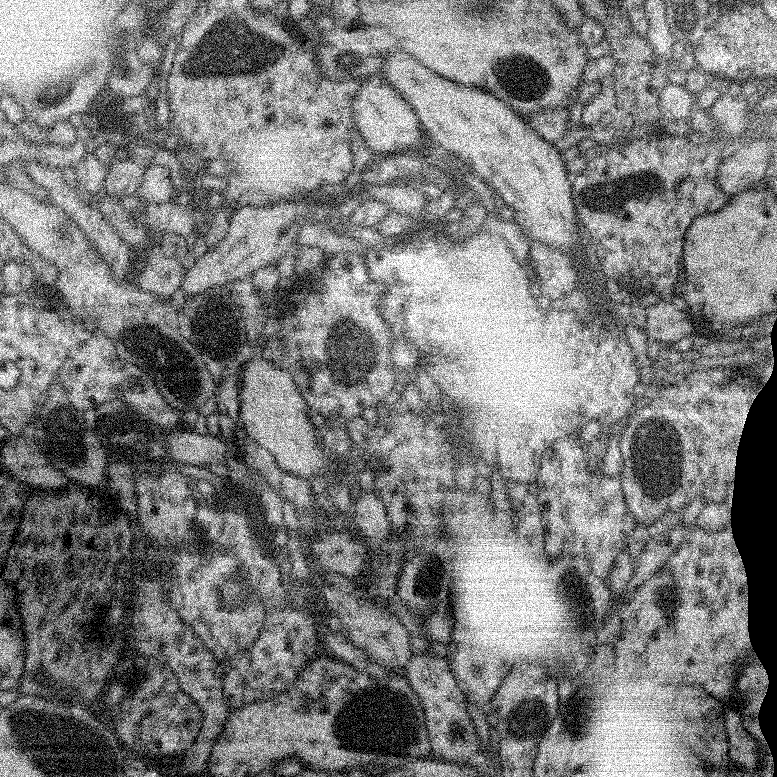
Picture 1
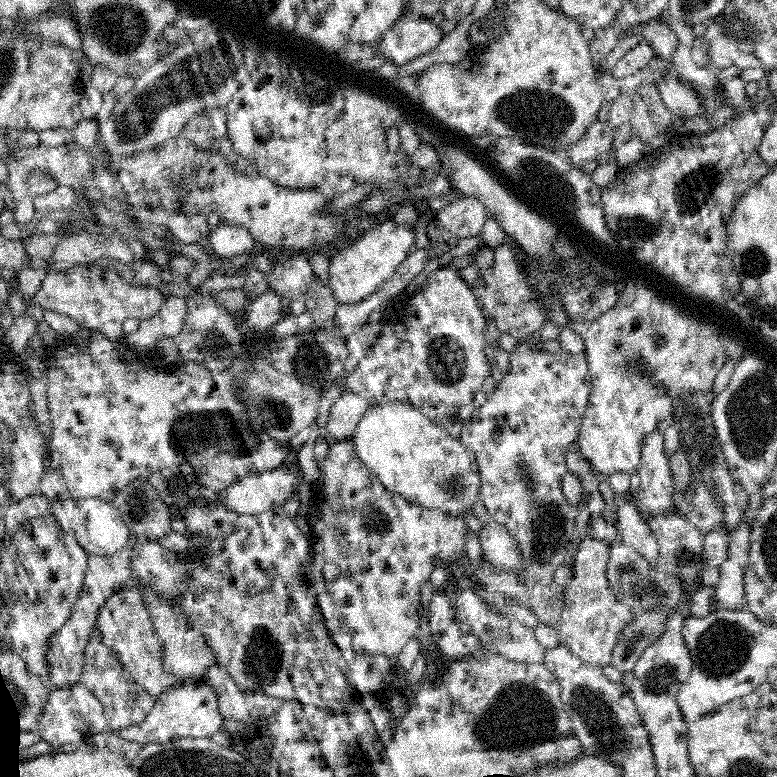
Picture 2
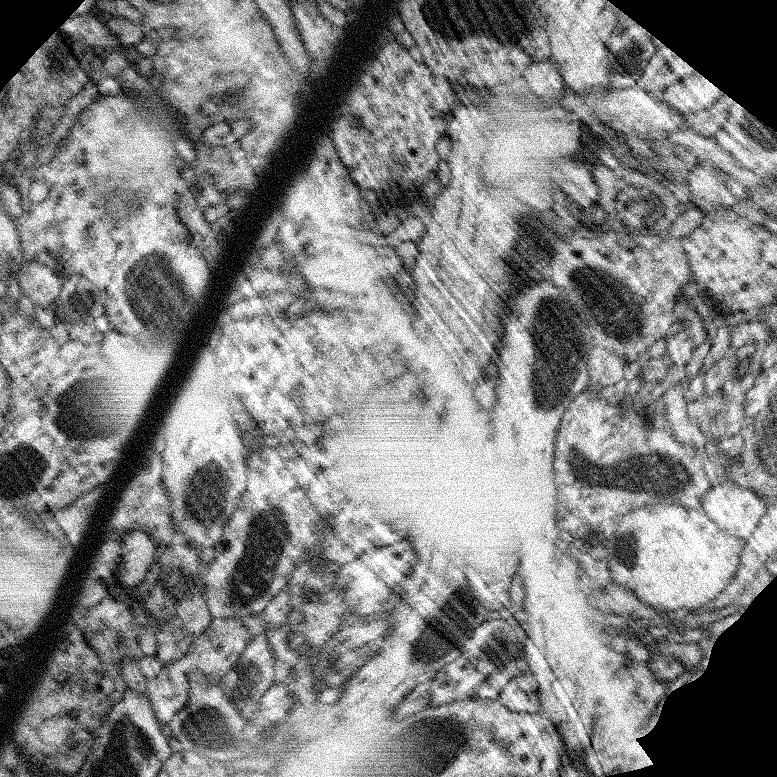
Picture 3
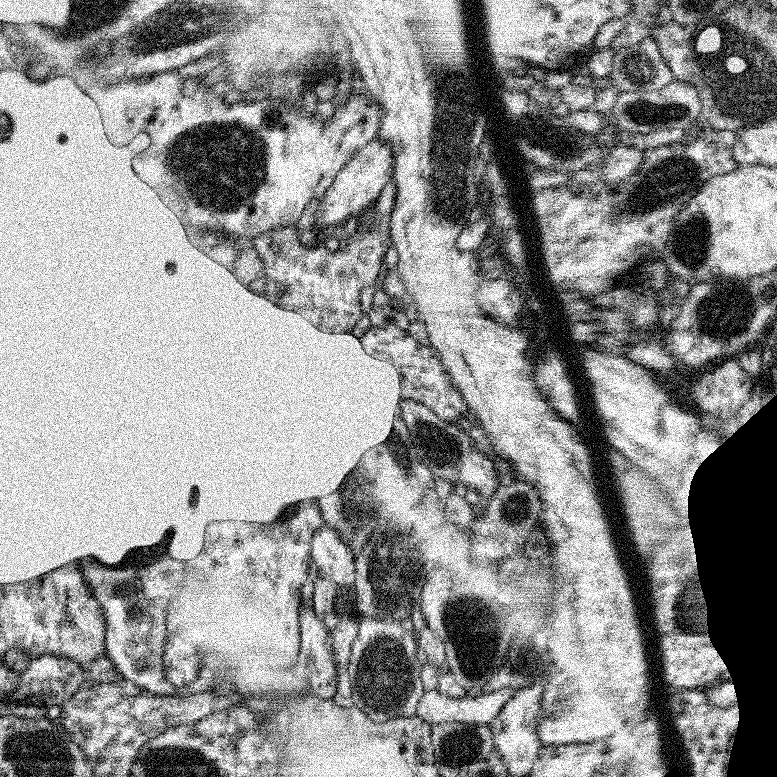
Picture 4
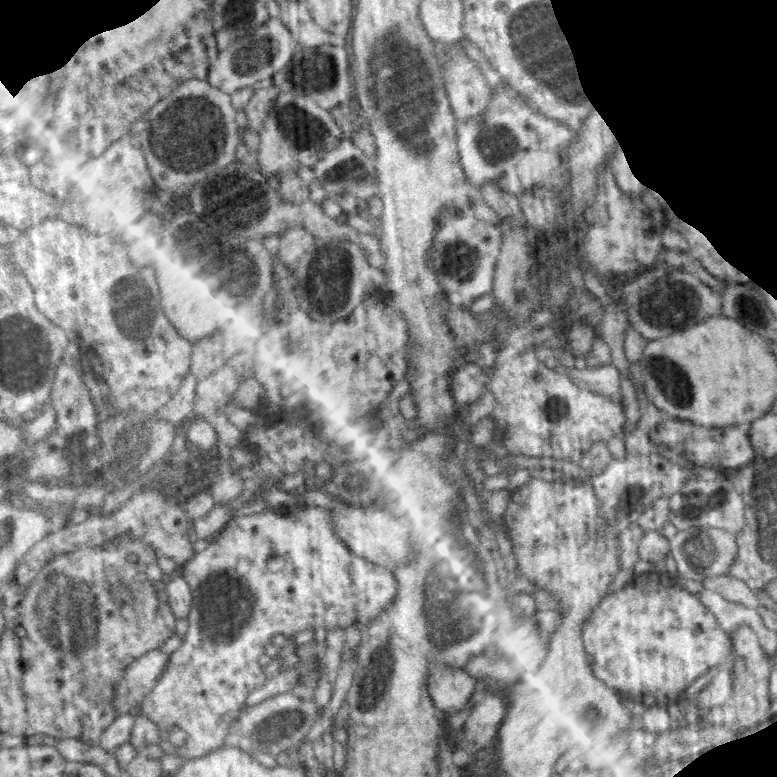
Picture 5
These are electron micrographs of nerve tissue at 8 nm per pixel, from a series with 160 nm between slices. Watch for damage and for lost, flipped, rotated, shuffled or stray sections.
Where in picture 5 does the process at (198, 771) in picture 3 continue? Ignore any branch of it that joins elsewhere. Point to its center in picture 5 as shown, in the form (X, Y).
(295, 15)

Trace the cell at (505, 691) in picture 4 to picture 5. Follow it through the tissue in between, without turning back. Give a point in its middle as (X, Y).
(262, 52)

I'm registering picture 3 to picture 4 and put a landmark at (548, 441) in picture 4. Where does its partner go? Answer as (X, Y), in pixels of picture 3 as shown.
(420, 599)

